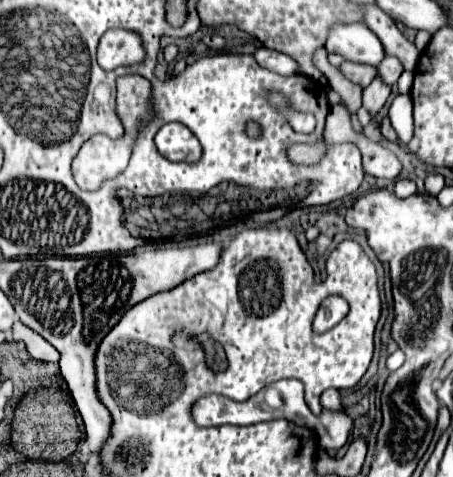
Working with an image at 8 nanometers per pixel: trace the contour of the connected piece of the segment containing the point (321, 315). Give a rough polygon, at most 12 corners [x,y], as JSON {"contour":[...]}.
{"contour":[[326,297],[312,323],[314,333],[332,329],[346,317],[348,303]]}

